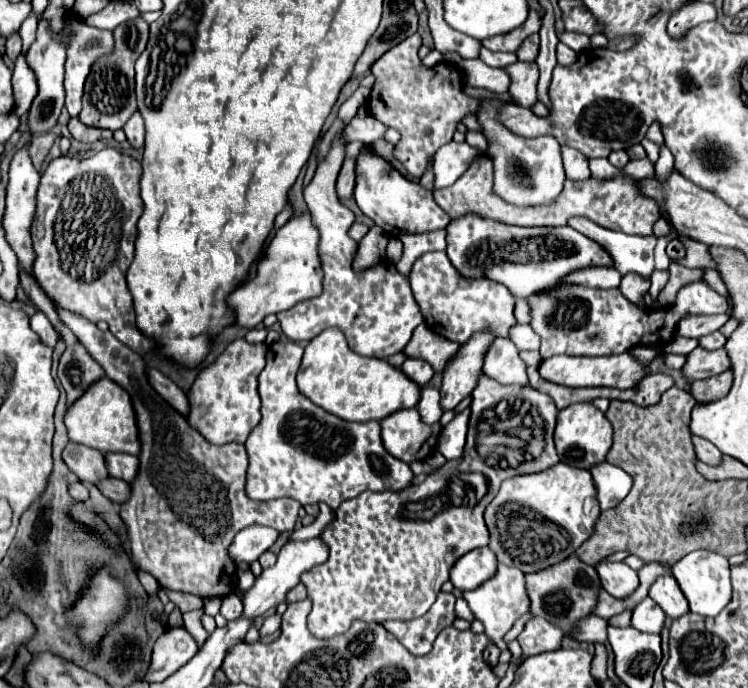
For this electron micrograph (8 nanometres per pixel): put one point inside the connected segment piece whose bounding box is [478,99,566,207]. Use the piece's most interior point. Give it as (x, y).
(527, 172)

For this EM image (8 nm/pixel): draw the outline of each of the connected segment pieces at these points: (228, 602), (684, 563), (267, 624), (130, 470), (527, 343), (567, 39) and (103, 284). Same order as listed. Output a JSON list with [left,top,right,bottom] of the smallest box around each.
[[220,595,242,621],[672,551,732,617],[260,613,280,637],[106,453,138,481],[510,325,540,351],[558,31,590,53],[32,149,154,355]]

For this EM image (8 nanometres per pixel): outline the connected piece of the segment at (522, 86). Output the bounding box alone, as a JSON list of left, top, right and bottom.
[504,61,538,107]

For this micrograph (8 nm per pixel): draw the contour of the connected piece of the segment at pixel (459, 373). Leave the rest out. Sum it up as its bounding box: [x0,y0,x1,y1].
[442,333,494,411]

